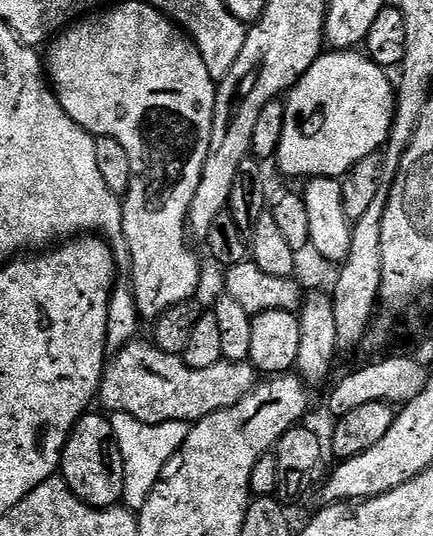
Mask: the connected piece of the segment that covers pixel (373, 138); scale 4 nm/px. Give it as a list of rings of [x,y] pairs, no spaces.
[[[337,49],[325,51],[313,63],[310,71],[302,75],[302,79],[287,94],[284,110],[286,111],[286,127],[282,131],[282,143],[274,158],[277,165],[288,177],[334,177],[343,178],[344,174],[358,163],[358,159],[366,159],[366,155],[379,153],[388,143],[390,127],[396,114],[396,89],[394,81],[378,63],[360,51]]]

